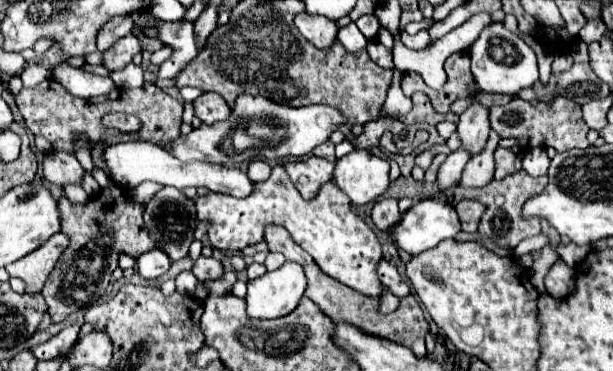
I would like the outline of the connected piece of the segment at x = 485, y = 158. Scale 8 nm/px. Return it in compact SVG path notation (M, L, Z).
M490 131L486 147L478 155L472 155L470 161L466 163L460 181L462 187L484 187L488 181L494 179L494 151L498 147L498 141L498 133Z

